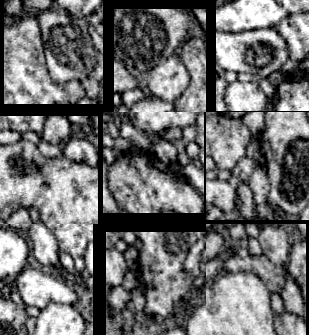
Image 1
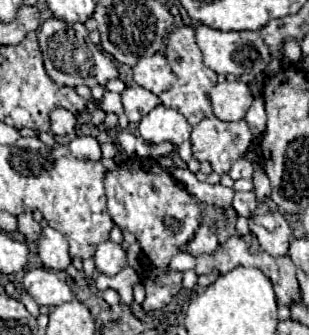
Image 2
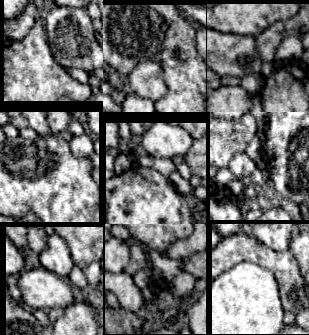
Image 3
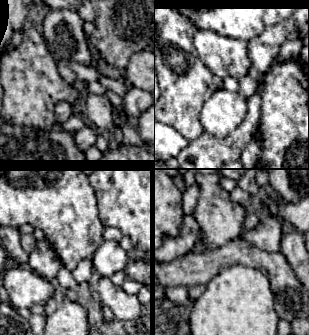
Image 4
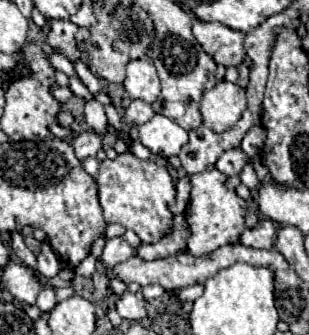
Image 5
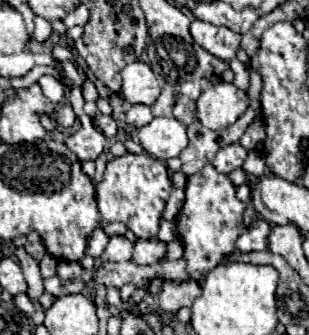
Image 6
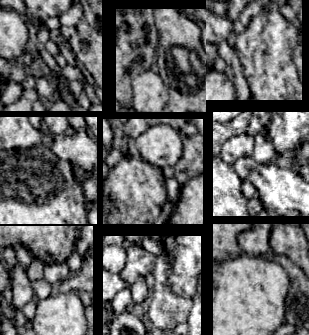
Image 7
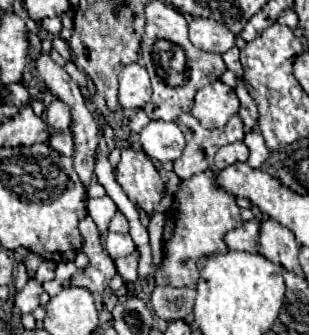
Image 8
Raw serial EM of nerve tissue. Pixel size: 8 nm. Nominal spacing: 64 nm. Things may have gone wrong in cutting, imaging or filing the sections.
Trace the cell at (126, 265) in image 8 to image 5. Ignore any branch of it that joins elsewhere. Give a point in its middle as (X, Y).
(173, 245)

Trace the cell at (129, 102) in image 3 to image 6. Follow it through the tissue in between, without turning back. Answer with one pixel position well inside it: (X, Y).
(140, 115)

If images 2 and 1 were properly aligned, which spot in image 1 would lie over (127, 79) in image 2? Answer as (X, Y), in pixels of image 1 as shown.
(137, 88)

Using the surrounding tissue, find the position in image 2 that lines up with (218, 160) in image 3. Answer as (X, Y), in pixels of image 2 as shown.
(215, 164)

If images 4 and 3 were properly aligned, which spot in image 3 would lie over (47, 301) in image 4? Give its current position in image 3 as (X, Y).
(57, 301)

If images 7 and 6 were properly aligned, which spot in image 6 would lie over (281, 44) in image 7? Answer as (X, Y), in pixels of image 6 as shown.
(289, 56)

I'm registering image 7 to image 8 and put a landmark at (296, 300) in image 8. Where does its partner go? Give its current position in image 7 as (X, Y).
(303, 299)

